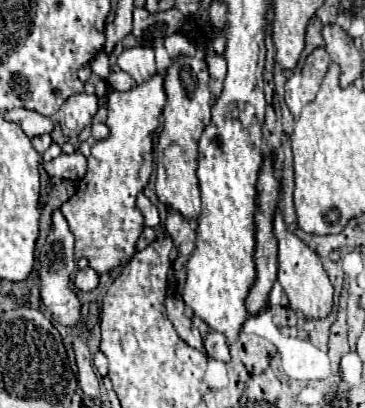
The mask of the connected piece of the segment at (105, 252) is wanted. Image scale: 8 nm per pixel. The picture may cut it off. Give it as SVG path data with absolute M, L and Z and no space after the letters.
M155 74L143 86L135 86L127 92L109 92L107 94L107 126L109 136L97 140L87 158L87 172L77 182L77 192L61 206L63 216L69 222L69 228L75 236L75 258L87 258L89 266L99 274L107 274L115 268L127 266L137 252L137 240L143 232L143 214L137 208L137 194L147 186L147 180L153 172L153 136L159 126L161 110L165 106L163 76Z

